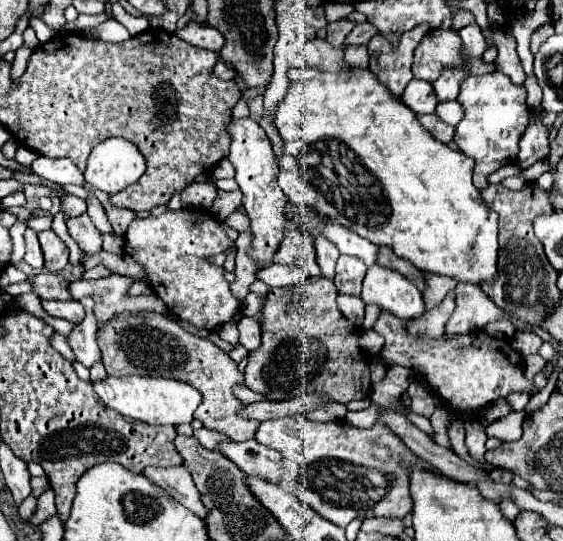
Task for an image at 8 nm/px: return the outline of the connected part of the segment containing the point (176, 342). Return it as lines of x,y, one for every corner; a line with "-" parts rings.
121,313
115,317
115,321
109,321
107,327
97,335
97,343
99,349
103,353
103,363
109,375
119,375
119,377
127,377
127,375
147,375
147,377
175,377
179,381
187,381
191,385
197,385
197,389
203,393
203,403
199,405
195,419
203,421
203,425
207,429
213,431
221,431
225,435
229,435
233,441
247,441
255,437
255,431
259,427
257,419
239,419
239,409
243,405
243,401
239,401
233,395
233,387
235,385
245,385
245,377
243,373
237,369
237,363
221,349
217,347
213,341
209,339
201,339
197,335
189,335
187,331
183,331
175,321
167,319
165,315
157,315
157,313

